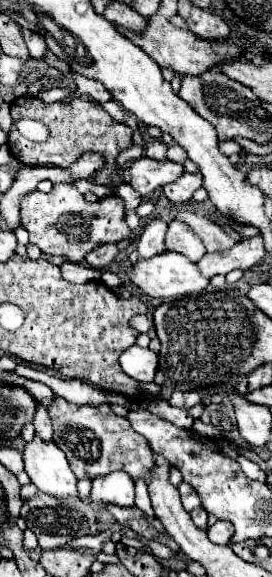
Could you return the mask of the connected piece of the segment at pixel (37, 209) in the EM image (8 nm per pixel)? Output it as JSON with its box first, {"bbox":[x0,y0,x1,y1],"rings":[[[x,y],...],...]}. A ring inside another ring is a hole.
{"bbox":[21,183,131,263],"rings":[[[55,183],[49,193],[29,193],[23,199],[21,223],[29,231],[29,243],[37,245],[45,255],[65,257],[73,263],[81,263],[99,245],[131,239],[131,229],[125,223],[125,201],[119,195],[107,195],[91,203],[69,183]]]}

